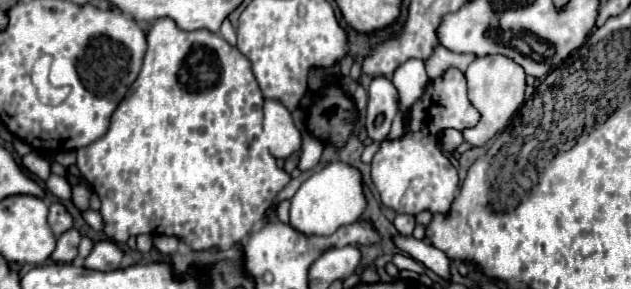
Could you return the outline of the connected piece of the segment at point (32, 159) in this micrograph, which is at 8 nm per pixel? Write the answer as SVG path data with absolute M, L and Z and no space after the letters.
M31 151L31 153L27 153L27 155L23 157L23 165L25 165L31 173L35 173L39 179L43 179L43 181L47 181L49 175L51 175L51 161L47 161L45 157L37 155L35 151Z

